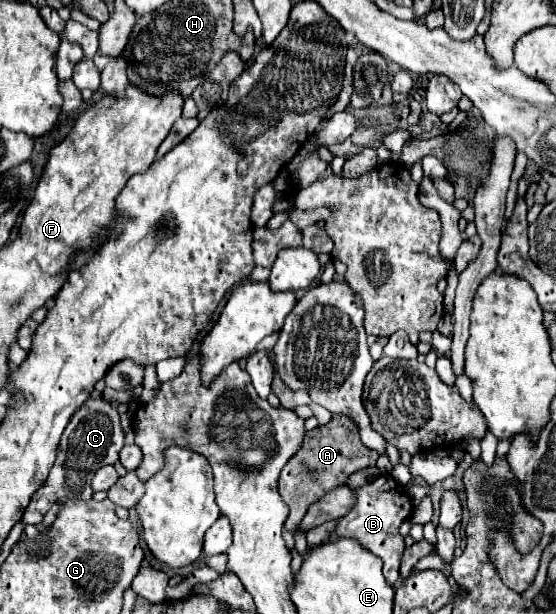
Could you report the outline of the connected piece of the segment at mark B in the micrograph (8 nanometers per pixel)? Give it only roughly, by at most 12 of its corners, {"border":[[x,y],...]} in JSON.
{"border":[[390,474],[356,488],[324,542],[358,540],[396,586],[414,508]]}

